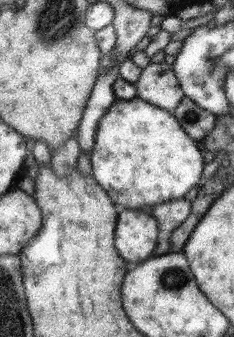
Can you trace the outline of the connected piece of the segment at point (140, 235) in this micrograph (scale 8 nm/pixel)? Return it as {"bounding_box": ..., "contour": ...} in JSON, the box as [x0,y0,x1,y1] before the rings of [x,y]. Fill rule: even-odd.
{"bounding_box":[116,208,158,265],"contour":[[[125,208],[118,216],[116,244],[121,256],[134,265],[150,258],[158,241],[158,221],[142,210]]]}

